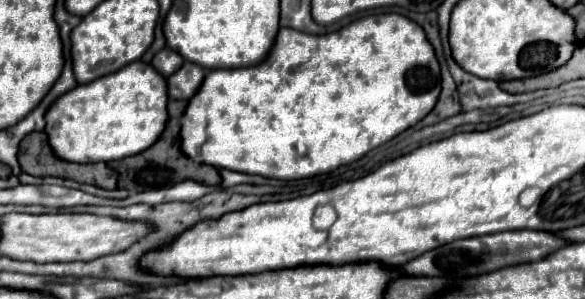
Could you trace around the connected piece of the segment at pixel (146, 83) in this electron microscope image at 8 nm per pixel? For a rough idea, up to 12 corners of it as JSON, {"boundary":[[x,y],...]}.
{"boundary":[[135,61],[45,115],[55,155],[133,157],[163,133],[167,81]]}

